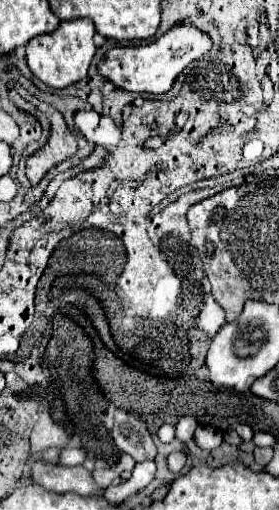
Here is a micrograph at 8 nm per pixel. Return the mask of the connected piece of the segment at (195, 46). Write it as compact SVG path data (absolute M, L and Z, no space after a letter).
M177 23L153 43L109 49L99 63L99 71L119 89L167 93L177 81L177 77L183 73L183 69L189 67L193 61L201 59L203 55L207 55L209 49L211 49L211 37L207 33L197 29L193 23Z

